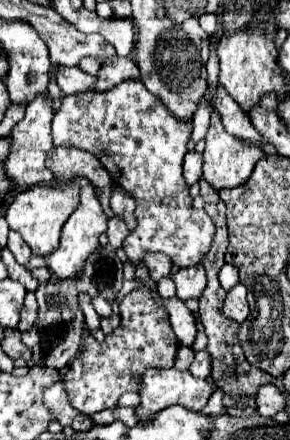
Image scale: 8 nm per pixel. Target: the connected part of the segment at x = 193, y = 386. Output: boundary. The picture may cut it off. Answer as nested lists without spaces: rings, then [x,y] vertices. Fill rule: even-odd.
[[[151,368],[147,370],[143,376],[143,390],[139,392],[141,396],[141,404],[137,406],[137,414],[141,420],[149,420],[151,414],[157,414],[159,410],[171,406],[171,404],[181,404],[189,410],[201,410],[209,396],[213,394],[215,386],[211,380],[201,380],[201,378],[193,378],[193,374],[187,370],[187,372],[181,372],[177,368],[169,368],[169,370],[157,370],[157,368]]]

